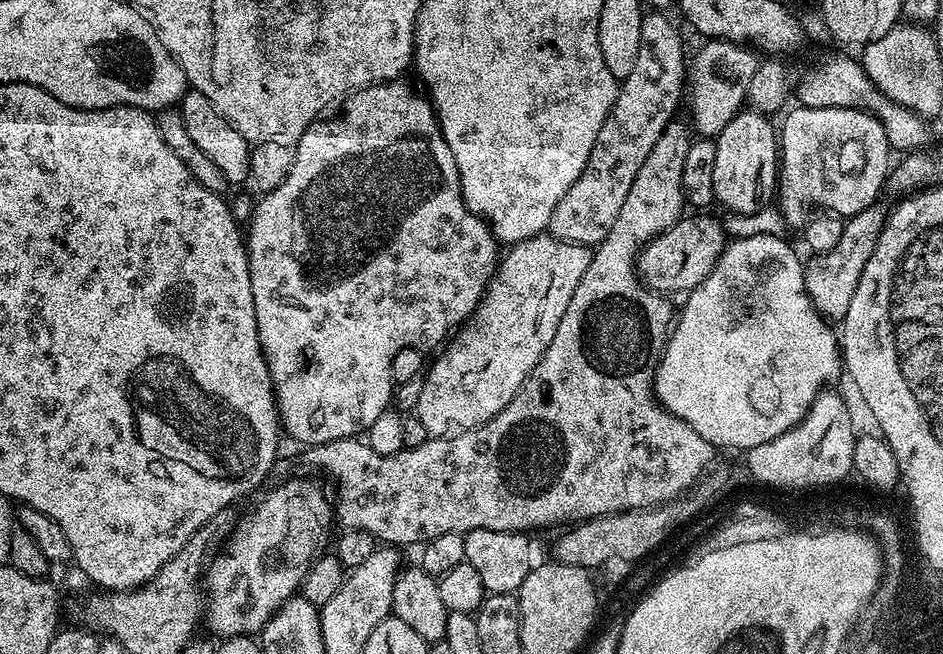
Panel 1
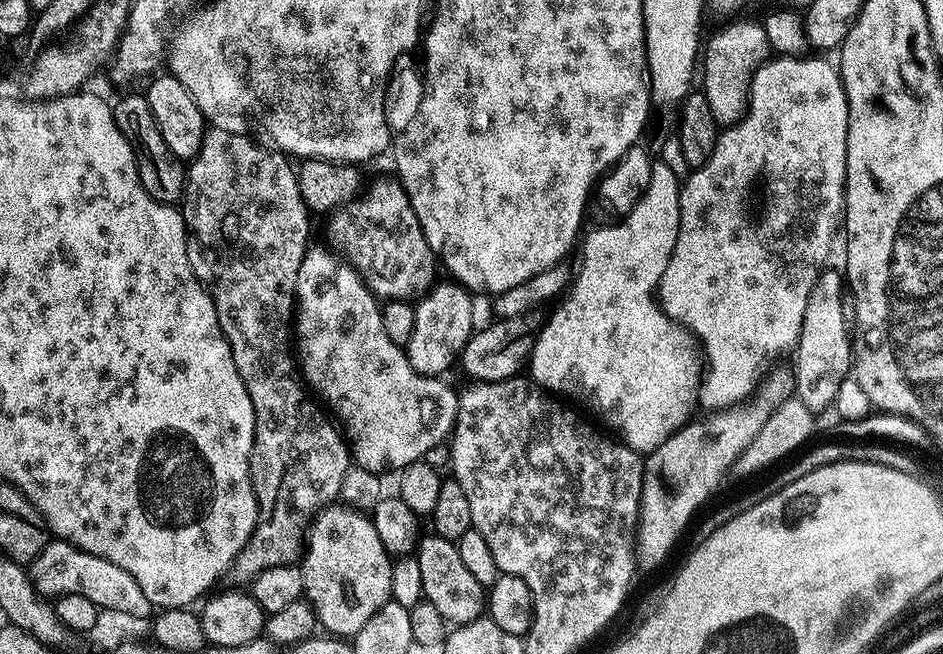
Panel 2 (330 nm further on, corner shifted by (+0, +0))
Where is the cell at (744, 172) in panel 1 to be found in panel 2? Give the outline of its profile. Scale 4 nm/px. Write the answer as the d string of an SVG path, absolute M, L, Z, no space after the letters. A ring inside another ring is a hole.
M728 24L724 32L716 32L706 40L706 56L708 65L703 65L704 85L702 91L708 98L710 114L714 114L717 125L728 126L737 124L748 111L748 98L752 91L750 74L756 72L766 63L766 54L772 52L770 42L764 39L764 25Z

